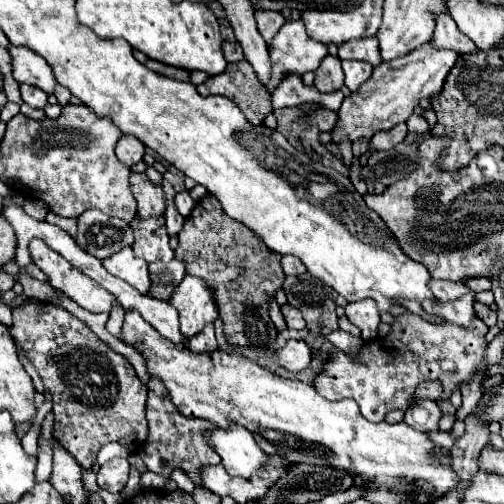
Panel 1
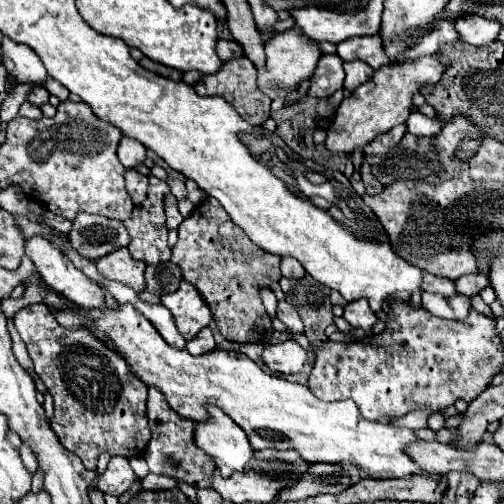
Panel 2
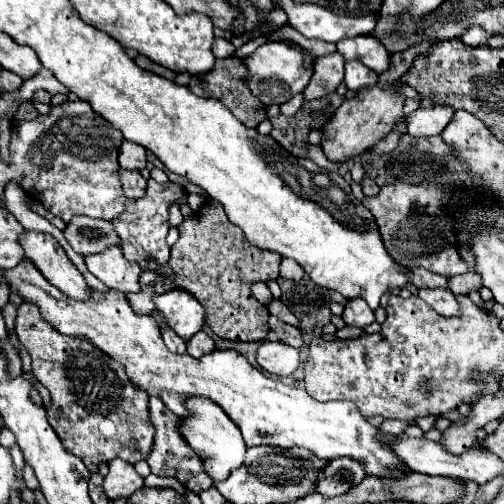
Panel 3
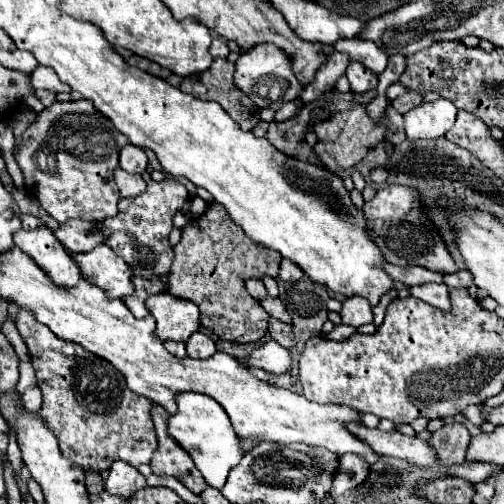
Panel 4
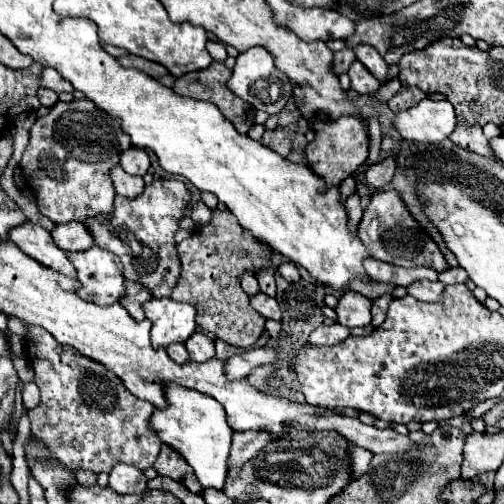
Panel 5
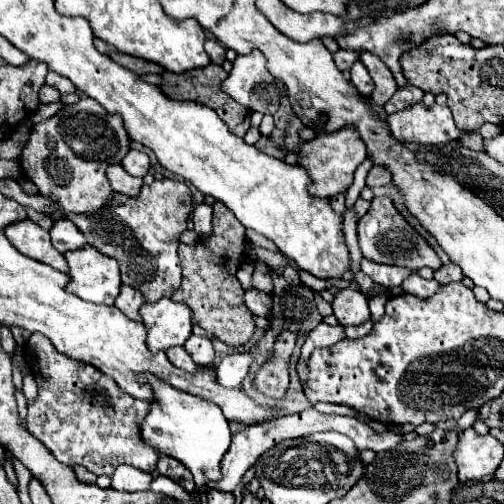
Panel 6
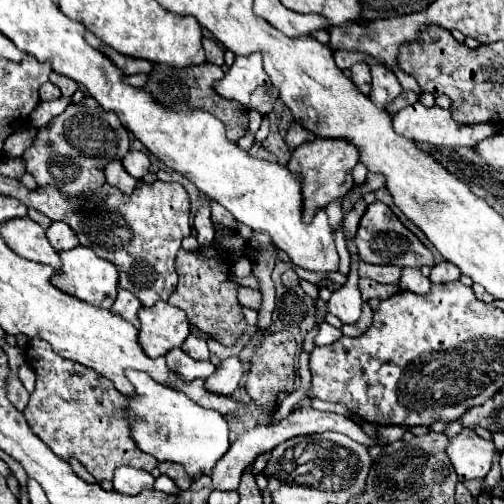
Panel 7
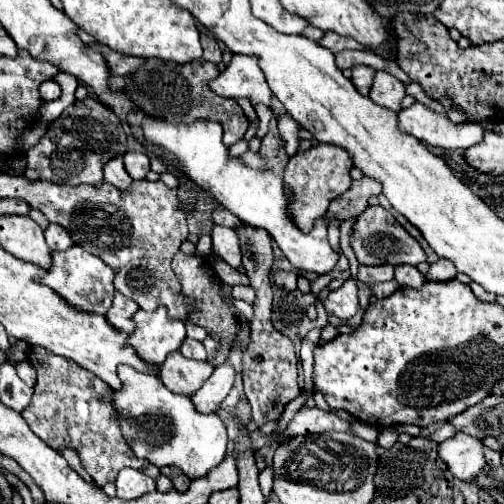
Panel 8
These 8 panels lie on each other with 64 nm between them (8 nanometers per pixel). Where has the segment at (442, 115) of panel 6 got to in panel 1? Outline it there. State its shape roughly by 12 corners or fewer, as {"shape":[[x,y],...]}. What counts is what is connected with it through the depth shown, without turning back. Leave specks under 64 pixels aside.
{"shape":[[412,114],[406,124],[416,134],[430,130],[424,116]]}

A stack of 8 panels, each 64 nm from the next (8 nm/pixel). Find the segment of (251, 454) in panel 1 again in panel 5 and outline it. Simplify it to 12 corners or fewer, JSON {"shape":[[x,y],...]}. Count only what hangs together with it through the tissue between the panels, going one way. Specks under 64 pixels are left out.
{"shape":[[166,384],[152,430],[222,490],[234,430],[210,396]]}

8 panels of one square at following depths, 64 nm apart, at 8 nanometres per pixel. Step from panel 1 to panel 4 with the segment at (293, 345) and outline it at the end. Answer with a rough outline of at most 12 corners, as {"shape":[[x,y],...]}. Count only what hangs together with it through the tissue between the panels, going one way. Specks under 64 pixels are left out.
{"shape":[[270,340],[256,348],[246,366],[286,374],[292,352]]}

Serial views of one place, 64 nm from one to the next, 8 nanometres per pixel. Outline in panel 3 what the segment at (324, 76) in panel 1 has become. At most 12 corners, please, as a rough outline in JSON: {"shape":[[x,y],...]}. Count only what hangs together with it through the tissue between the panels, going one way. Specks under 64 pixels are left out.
{"shape":[[336,52],[314,60],[306,100],[324,98],[344,80],[344,58]]}

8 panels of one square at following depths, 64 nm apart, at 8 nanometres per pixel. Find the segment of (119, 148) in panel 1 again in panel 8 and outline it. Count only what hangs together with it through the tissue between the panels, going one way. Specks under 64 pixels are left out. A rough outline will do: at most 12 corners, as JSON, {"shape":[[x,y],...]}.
{"shape":[[126,152],[124,166],[134,180],[150,172],[142,152]]}

